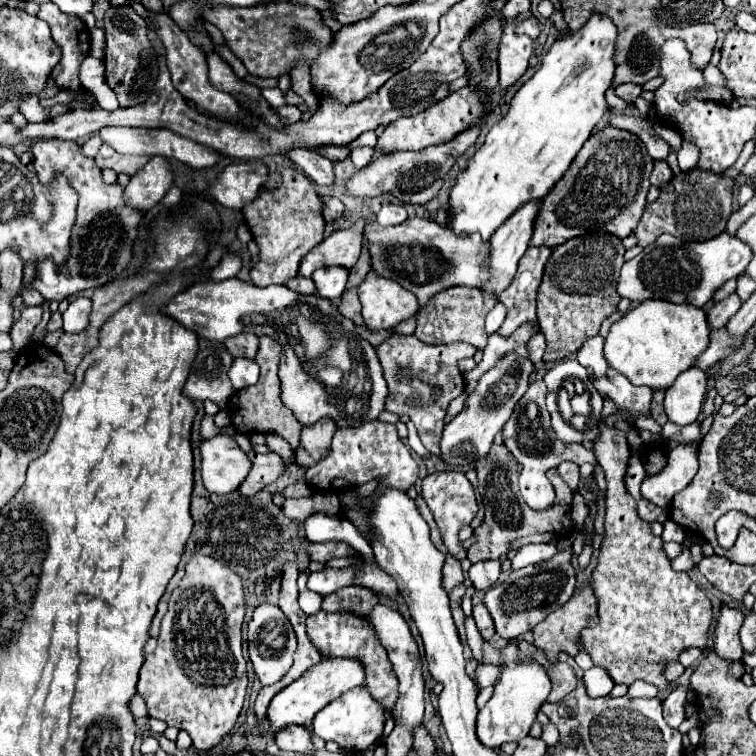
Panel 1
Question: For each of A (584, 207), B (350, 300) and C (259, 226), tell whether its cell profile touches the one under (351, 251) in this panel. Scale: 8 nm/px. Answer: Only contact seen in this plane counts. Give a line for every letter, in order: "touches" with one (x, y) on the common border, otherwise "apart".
A: apart
B: apart
C: touches (307, 253)

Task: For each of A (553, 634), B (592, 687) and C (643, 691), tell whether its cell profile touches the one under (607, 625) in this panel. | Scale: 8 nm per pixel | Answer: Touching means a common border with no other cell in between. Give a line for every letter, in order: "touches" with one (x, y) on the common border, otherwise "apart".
A: touches (596, 614)
B: touches (605, 671)
C: touches (645, 681)

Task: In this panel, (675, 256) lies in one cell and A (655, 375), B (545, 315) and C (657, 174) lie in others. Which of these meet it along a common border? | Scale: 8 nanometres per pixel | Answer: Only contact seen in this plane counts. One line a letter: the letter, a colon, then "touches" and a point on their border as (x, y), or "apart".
A: touches (670, 301)
B: touches (618, 279)
C: apart

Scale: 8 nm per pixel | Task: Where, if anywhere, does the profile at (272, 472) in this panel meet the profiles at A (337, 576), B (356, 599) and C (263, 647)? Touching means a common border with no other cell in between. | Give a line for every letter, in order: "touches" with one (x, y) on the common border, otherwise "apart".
A: apart
B: apart
C: apart

